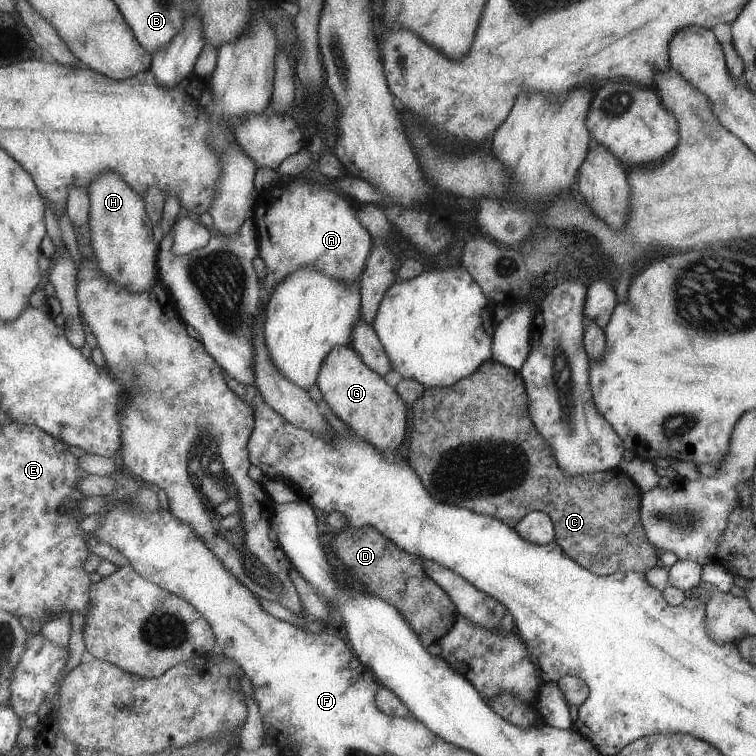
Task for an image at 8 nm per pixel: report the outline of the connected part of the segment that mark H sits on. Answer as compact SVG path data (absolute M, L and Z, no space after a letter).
M115 172L99 176L88 189L88 245L98 260L99 272L129 292L147 292L157 285L158 246L151 236L146 203Z

